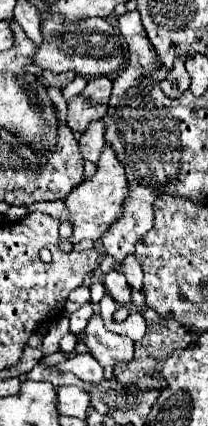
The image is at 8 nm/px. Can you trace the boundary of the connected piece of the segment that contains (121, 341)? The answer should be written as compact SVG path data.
M99 314L91 316L83 342L91 348L93 358L103 368L115 366L117 362L129 362L129 358L133 358L133 340L109 332Z

